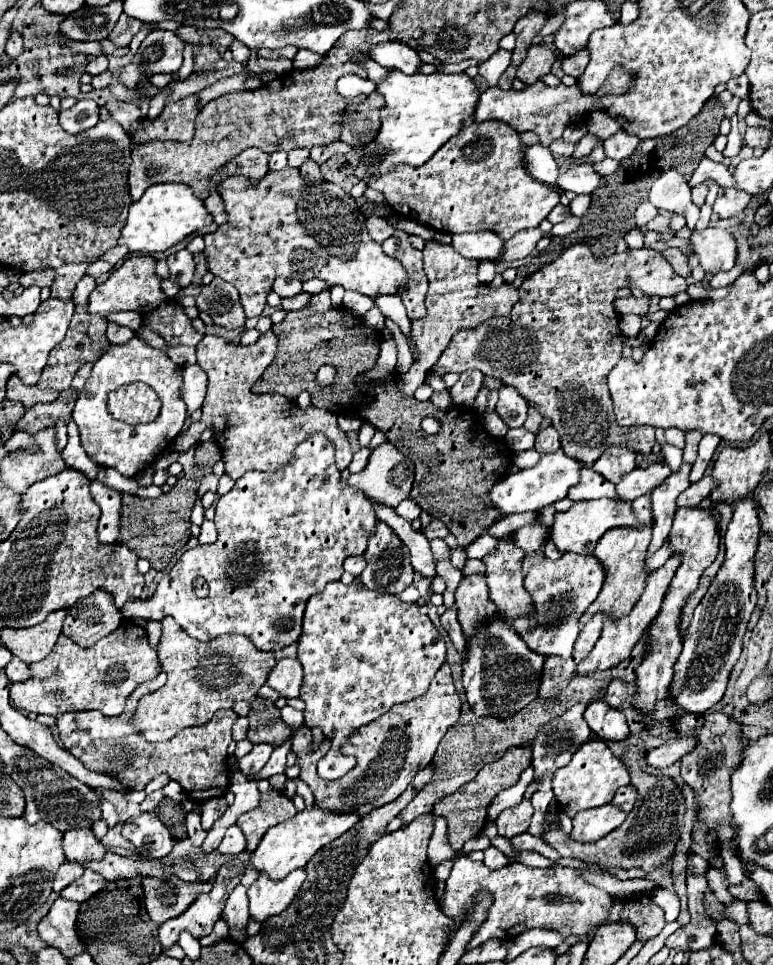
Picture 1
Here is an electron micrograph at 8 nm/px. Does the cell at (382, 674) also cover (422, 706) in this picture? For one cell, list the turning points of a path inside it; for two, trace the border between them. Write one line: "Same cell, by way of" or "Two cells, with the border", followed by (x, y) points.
Two cells, with the border (361, 727), (378, 719), (396, 704), (408, 703), (424, 695), (427, 689), (429, 689), (433, 677), (443, 666), (443, 663), (446, 662)

